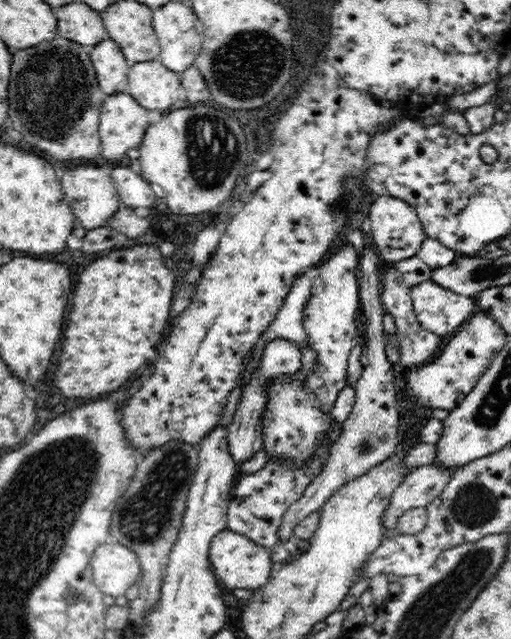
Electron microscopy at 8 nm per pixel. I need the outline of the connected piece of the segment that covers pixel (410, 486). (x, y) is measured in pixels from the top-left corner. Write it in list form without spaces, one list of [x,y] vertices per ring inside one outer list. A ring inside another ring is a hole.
[[[437,462],[428,463],[425,465],[417,466],[413,471],[405,477],[405,481],[393,491],[393,497],[391,497],[391,503],[389,503],[389,507],[387,507],[387,511],[385,511],[385,523],[383,523],[383,531],[386,531],[387,528],[392,527],[396,523],[397,529],[397,521],[398,517],[401,514],[404,514],[406,511],[409,511],[413,508],[424,508],[432,499],[435,499],[438,495],[441,495],[441,492],[445,487],[447,487],[447,483],[451,481],[451,477],[453,477],[453,473],[457,471],[459,467],[457,466],[441,466],[441,464],[437,464]]]

